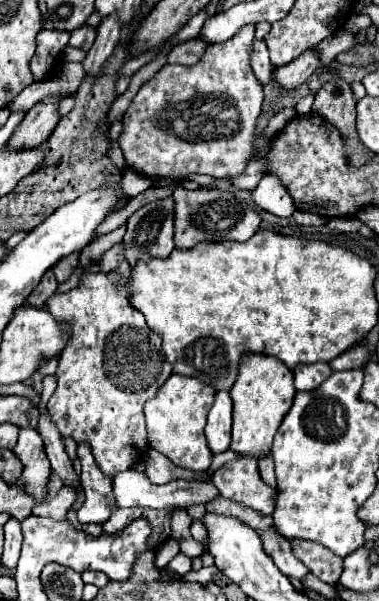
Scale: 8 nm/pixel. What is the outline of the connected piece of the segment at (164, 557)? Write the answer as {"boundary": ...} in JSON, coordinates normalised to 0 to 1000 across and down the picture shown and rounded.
{"boundary":[[[443,897],[438,903],[427,903],[427,907],[412,913],[412,943],[417,943],[417,947],[438,943],[470,920],[475,920],[470,900],[464,900],[464,897]]]}

